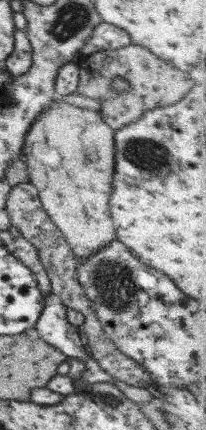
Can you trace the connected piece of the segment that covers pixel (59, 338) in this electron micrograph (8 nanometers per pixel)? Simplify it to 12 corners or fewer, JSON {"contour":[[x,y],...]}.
{"contour":[[53,292],[34,326],[67,358],[86,362],[79,328]]}

